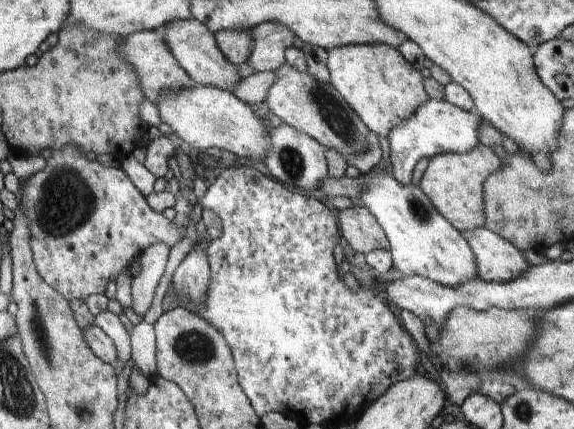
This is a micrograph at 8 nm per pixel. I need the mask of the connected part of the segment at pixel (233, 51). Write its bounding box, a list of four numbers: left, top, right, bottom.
[214,28,254,67]

